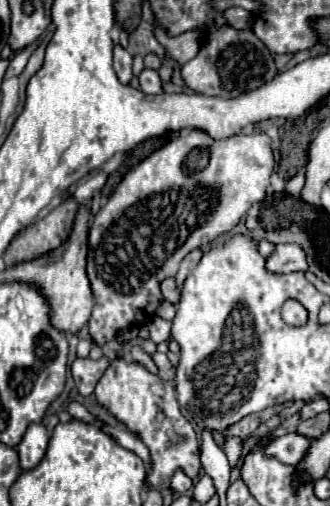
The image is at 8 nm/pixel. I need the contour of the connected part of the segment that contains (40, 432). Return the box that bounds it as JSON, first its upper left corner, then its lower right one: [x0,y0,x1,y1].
[16,424,48,470]

